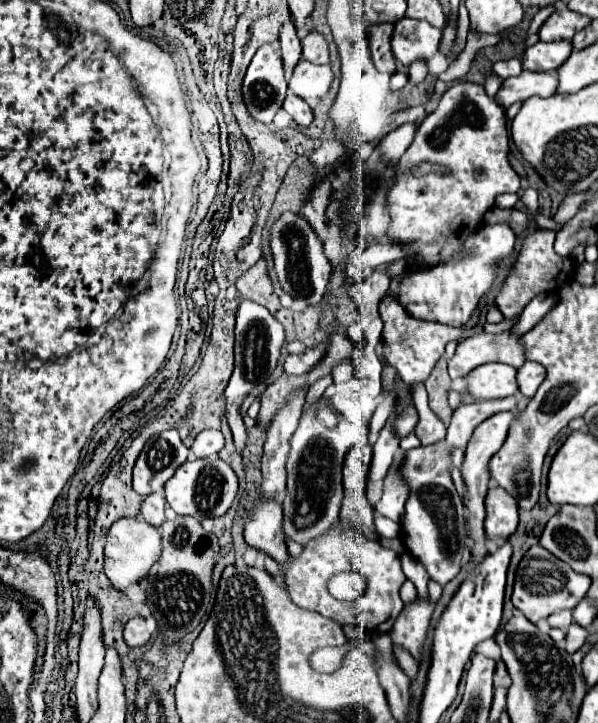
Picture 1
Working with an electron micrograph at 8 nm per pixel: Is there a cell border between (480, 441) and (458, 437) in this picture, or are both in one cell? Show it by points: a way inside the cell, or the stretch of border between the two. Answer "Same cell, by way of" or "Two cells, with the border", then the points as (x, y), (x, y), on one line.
Two cells, with the border (464, 449), (473, 435), (473, 430), (481, 422), (489, 418), (490, 415), (497, 412), (514, 412)

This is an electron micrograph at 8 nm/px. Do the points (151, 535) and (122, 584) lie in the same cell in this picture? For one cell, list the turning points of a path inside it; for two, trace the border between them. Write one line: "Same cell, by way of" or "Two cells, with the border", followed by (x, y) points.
Same cell, by way of (130, 560)

